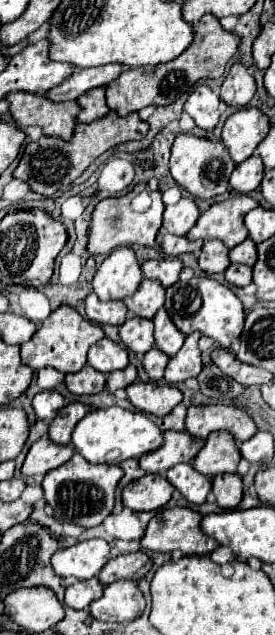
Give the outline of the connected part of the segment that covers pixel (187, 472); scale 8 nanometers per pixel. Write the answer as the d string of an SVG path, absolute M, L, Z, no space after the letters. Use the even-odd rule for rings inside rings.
M178 464L166 472L166 478L178 488L178 492L192 504L204 504L212 482L208 476L198 474L192 464Z

